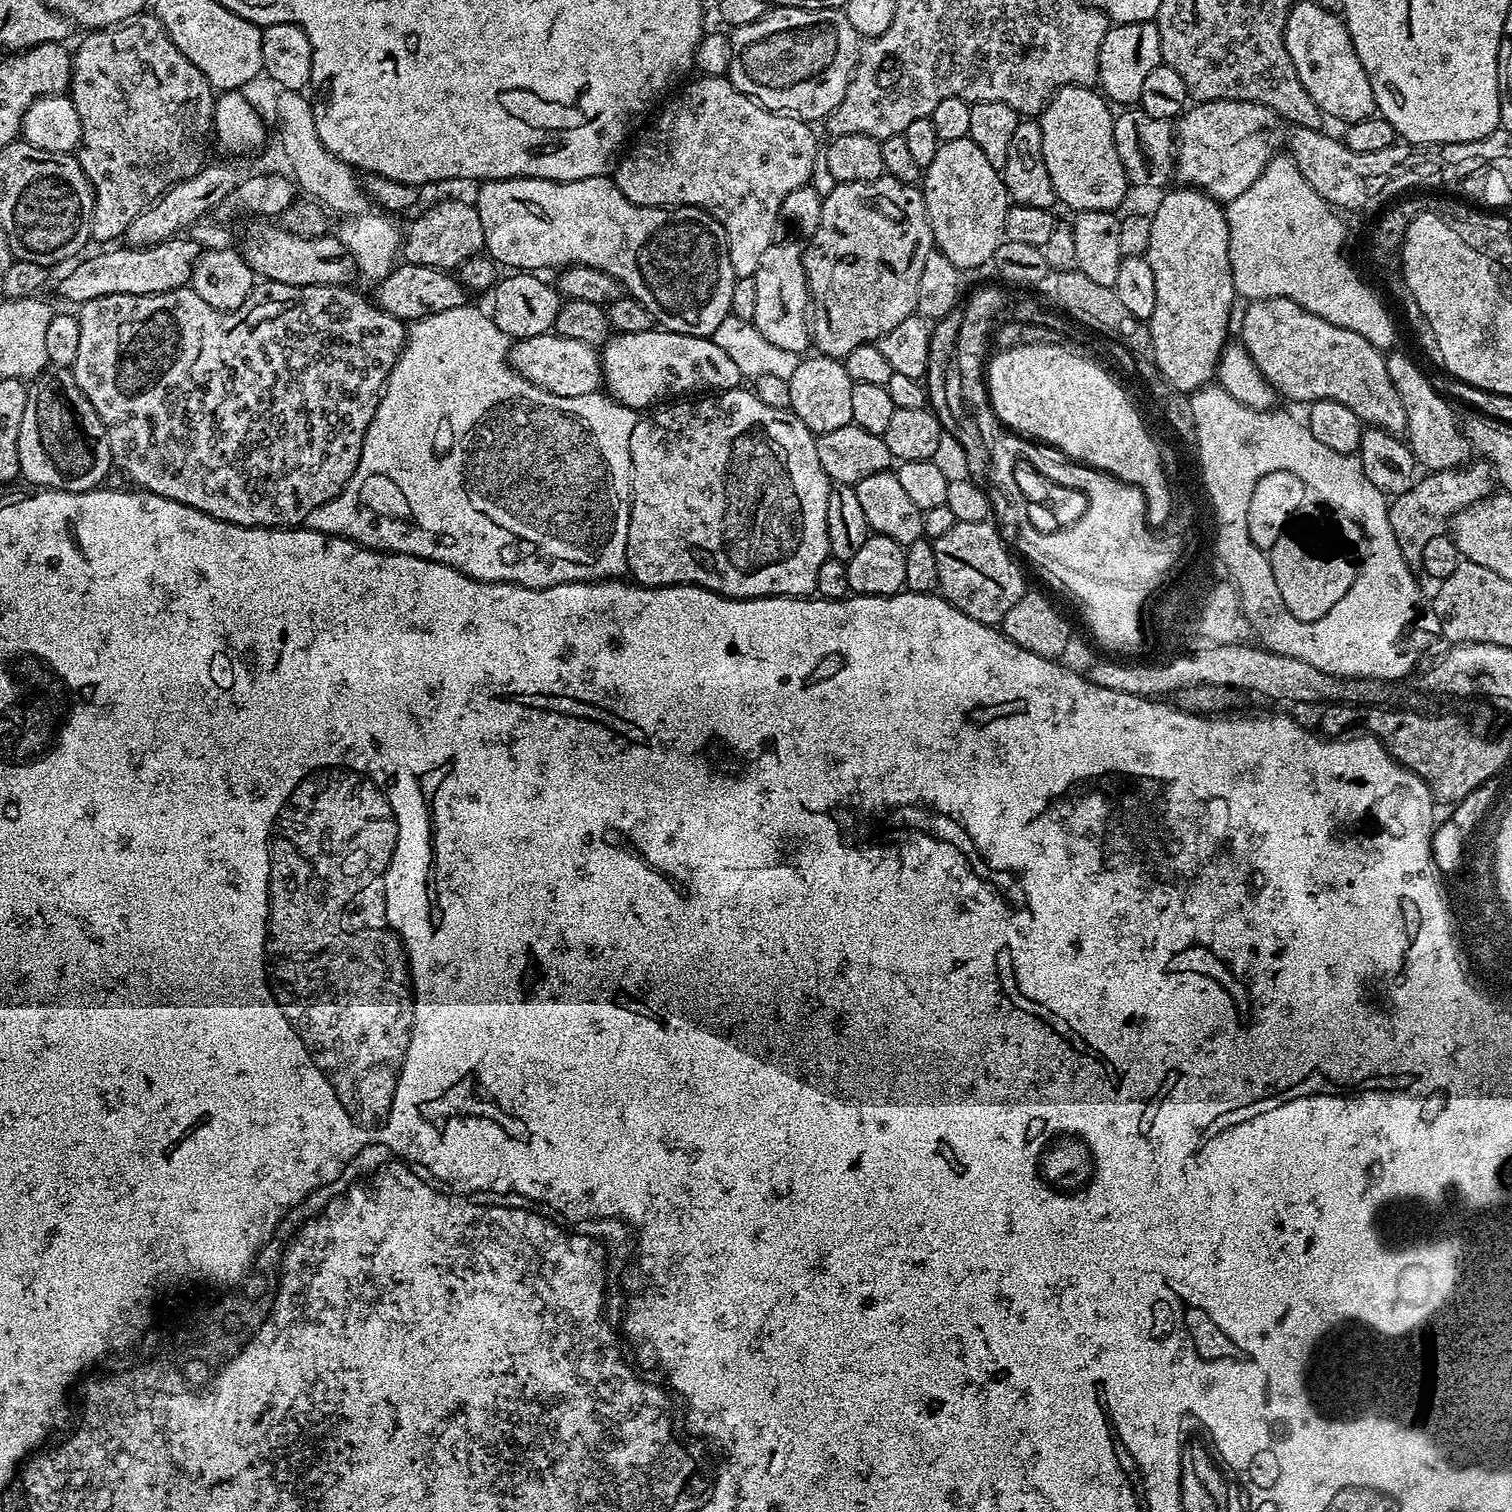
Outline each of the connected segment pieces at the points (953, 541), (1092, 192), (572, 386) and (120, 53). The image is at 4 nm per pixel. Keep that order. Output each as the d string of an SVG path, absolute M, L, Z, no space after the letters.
M957 522L946 534L932 540L938 558L938 592L962 614L983 624L999 625L1026 591L1024 576L1012 561L1004 540L992 522Z
M1071 84L1058 89L1038 117L1042 130L1042 158L1046 158L1046 171L1050 173L1050 182L1054 182L1056 199L1061 205L1064 203L1072 208L1073 213L1090 210L1116 212L1130 193L1126 170L1122 170L1122 160L1118 158L1118 146L1114 146L1114 112L1111 110L1109 101L1095 87Z
M543 332L534 338L515 341L508 350L508 365L522 378L526 378L534 386L559 396L581 396L602 388L602 356L593 345L577 342L574 338L562 338L552 332Z
M141 14L115 28L92 30L85 36L88 37L77 46L76 52L74 48L71 53L70 97L81 118L78 163L95 194L92 240L110 244L121 239L134 218L159 200L166 190L205 167L204 151L214 132L212 115L216 96L206 74L174 46L155 14Z

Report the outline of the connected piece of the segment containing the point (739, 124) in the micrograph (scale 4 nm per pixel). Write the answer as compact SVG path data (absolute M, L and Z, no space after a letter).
M701 75L699 79L694 81L693 84L685 83L679 89L681 92L676 97L673 95L663 105L663 107L665 106L664 109L662 109L663 107L659 109L659 112L661 111L660 117L640 137L638 137L639 135L635 137L635 140L637 139L636 145L632 149L629 147L623 153L623 156L625 155L624 161L622 161L622 156L619 163L615 165L614 179L618 190L622 190L625 198L638 206L646 206L647 208L705 208L726 230L730 266L734 266L736 277L755 276L758 270L758 261L762 258L763 252L777 239L776 222L778 223L781 219L780 207L782 206L782 202L785 201L788 194L793 193L794 190L798 190L799 187L807 185L811 178L812 171L814 170L815 156L818 151L816 136L812 133L813 125L807 120L800 120L796 116L790 116L783 112L769 112L767 108L763 108L763 106L757 104L756 101L750 99L746 94L739 92L724 76Z

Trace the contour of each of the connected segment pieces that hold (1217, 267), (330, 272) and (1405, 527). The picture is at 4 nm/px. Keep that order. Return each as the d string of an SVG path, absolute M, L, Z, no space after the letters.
M1176 186L1173 192L1167 192L1163 193L1165 196L1161 198L1156 212L1151 213L1150 246L1146 258L1150 262L1150 270L1154 270L1154 314L1146 323L1148 333L1152 336L1150 356L1156 365L1157 371L1176 391L1191 394L1197 388L1205 387L1216 375L1216 366L1220 362L1220 353L1224 351L1230 340L1230 337L1228 337L1228 323L1232 320L1232 303L1237 303L1238 297L1236 287L1232 281L1232 267L1230 266L1230 254L1228 253L1228 218L1221 201L1215 200L1213 196L1208 196L1199 188Z
M252 218L247 223L244 241L239 241L238 248L257 277L290 286L348 286L353 283L352 279L357 279L355 258L335 235L299 237L264 218Z
M1483 458L1473 459L1463 470L1442 470L1421 475L1412 488L1406 490L1406 494L1395 497L1388 505L1390 530L1394 530L1394 538L1398 542L1398 550L1402 550L1402 558L1406 558L1406 562L1412 569L1419 569L1422 562L1422 550L1426 550L1426 542L1430 542L1430 538L1441 535L1452 517L1458 515L1463 508L1468 508L1476 500L1485 500L1487 496L1493 495L1493 492L1492 465Z

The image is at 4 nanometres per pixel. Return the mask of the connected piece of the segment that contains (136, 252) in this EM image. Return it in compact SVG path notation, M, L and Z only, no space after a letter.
M173 238L161 244L151 244L149 248L116 247L109 247L109 252L100 252L89 260L76 262L81 264L73 263L73 268L61 278L60 292L73 306L110 294L149 296L183 288L191 281L192 265L199 260L202 251L197 242L187 238Z

